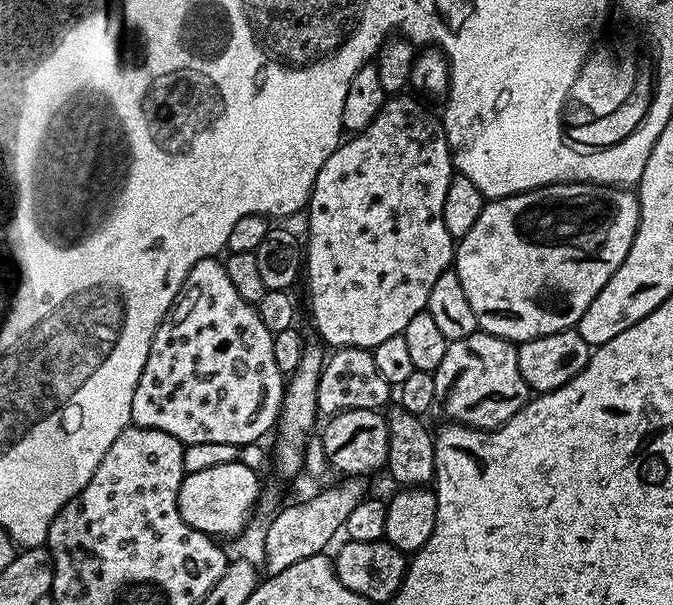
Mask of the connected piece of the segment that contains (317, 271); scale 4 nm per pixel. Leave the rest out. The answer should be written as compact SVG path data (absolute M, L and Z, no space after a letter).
M401 94L388 99L385 99L384 105L380 108L380 115L374 118L374 122L370 122L370 126L363 129L361 132L355 133L351 137L353 140L345 139L340 147L334 150L334 154L330 154L330 158L326 158L326 162L322 166L322 170L318 170L318 178L312 187L312 194L308 198L306 205L306 217L308 216L308 240L306 236L306 280L308 276L308 308L312 311L312 324L316 327L316 332L321 336L319 339L323 341L329 349L335 350L338 348L367 348L369 350L376 348L378 342L386 342L386 338L394 338L404 333L406 330L406 322L410 322L410 318L414 318L414 314L425 311L428 307L428 299L430 298L430 290L434 290L434 282L438 282L438 278L442 278L444 272L449 271L454 264L454 239L447 232L446 219L443 217L443 206L447 204L447 194L451 188L451 180L454 175L452 166L452 147L448 144L446 138L446 130L444 129L444 121L439 115L436 116L428 108L423 108L416 100L411 100L408 94Z

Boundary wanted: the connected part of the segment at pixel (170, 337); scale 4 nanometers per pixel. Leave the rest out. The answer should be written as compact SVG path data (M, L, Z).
M213 258L198 262L190 270L190 274L184 283L184 289L180 291L176 303L172 305L172 311L160 323L154 334L150 354L146 358L146 366L142 370L142 378L134 390L131 423L137 428L153 428L154 430L162 430L166 434L174 434L174 438L178 438L186 446L198 442L226 442L227 444L241 446L263 441L263 436L271 428L273 431L277 427L286 383L285 373L280 372L278 365L274 362L273 335L270 330L266 330L266 326L262 326L262 318L258 318L255 307L247 304L242 298L242 294L238 294L238 290L234 290L234 285L230 283L230 277L226 274L224 265L219 259Z

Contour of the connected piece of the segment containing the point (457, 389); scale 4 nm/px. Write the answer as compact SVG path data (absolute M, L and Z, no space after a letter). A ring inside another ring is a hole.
M477 330L466 338L458 338L449 343L446 355L442 358L442 366L434 373L434 390L439 411L448 415L449 421L465 424L468 428L501 428L507 420L523 413L530 399L530 389L522 378L522 370L518 370L517 345L511 340L503 340L489 332Z

